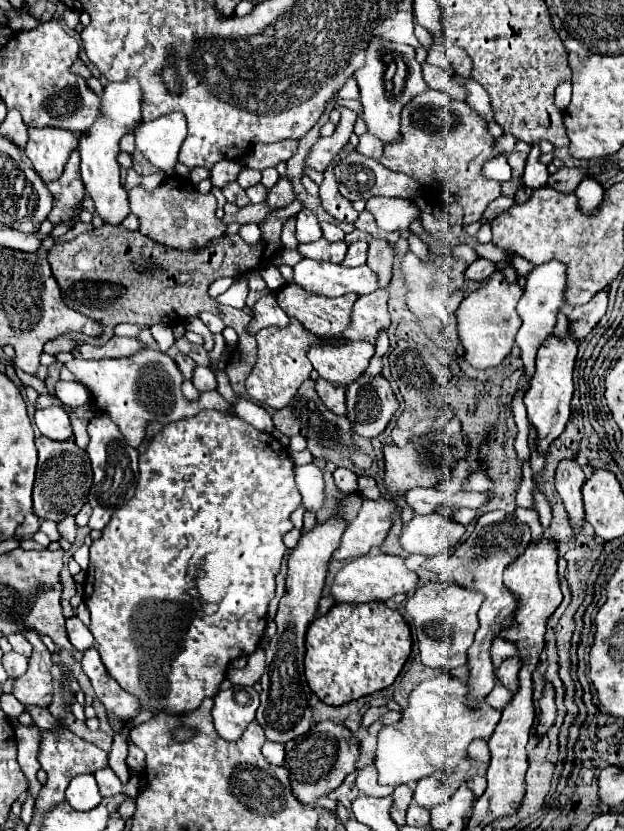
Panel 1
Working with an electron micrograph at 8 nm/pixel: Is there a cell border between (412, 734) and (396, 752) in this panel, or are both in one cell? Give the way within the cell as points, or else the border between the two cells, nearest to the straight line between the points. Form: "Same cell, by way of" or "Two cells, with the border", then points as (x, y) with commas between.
Same cell, by way of (405, 743)

